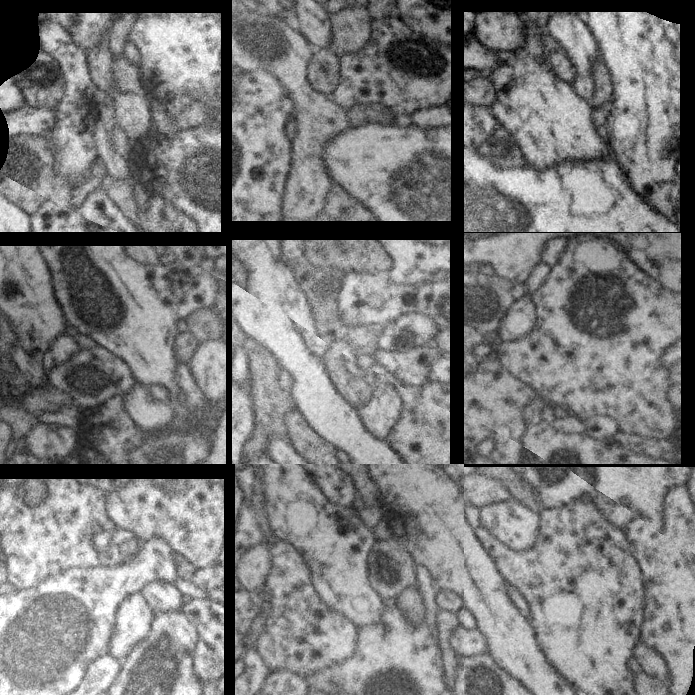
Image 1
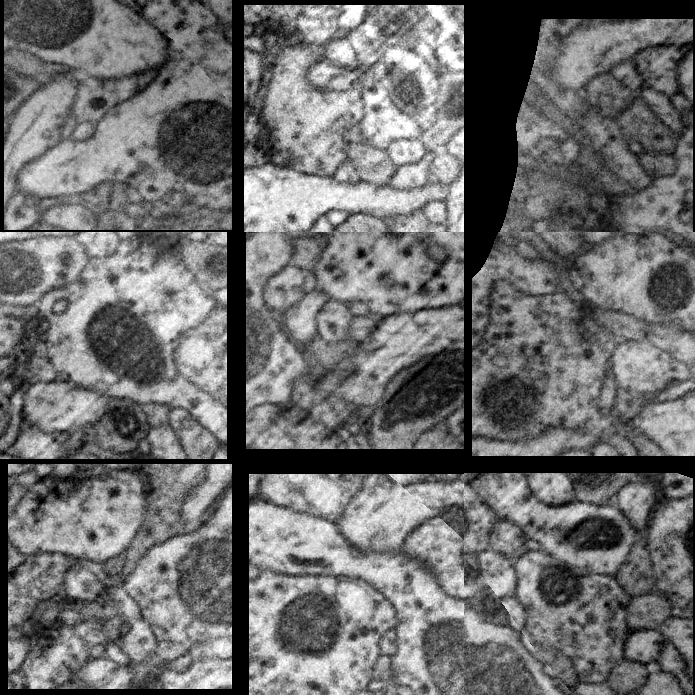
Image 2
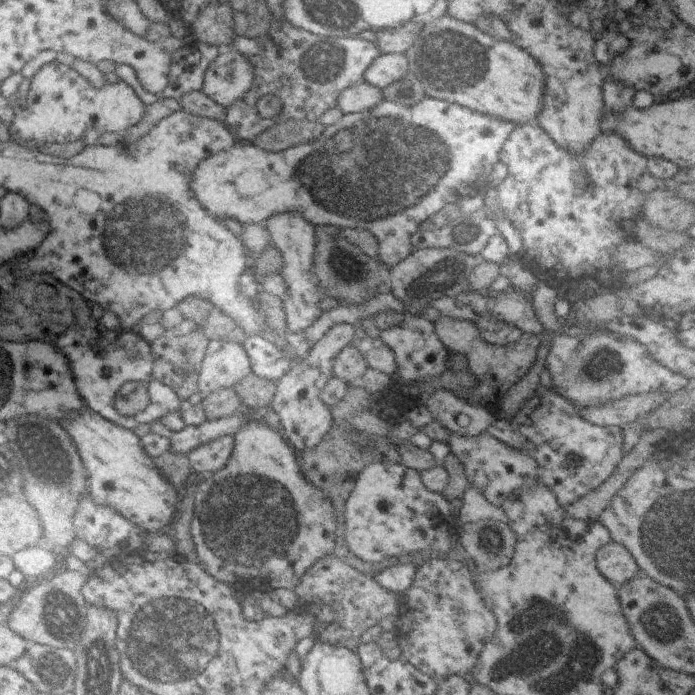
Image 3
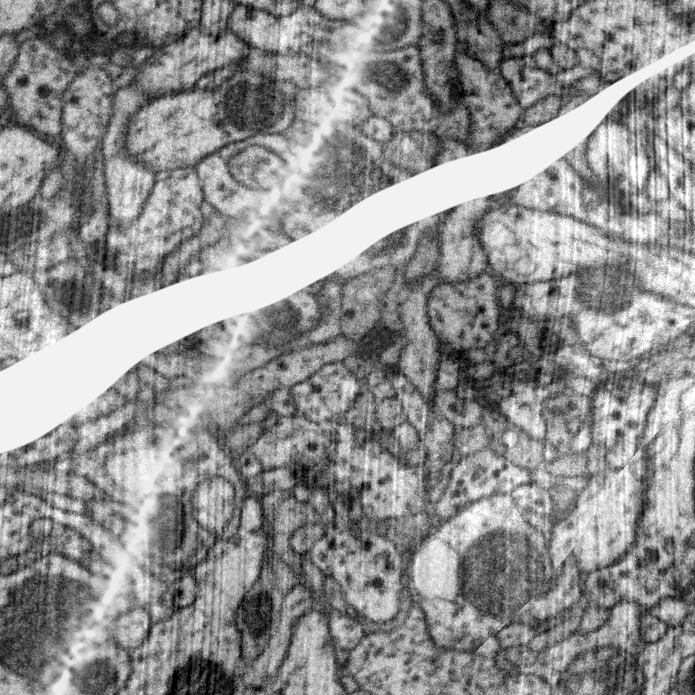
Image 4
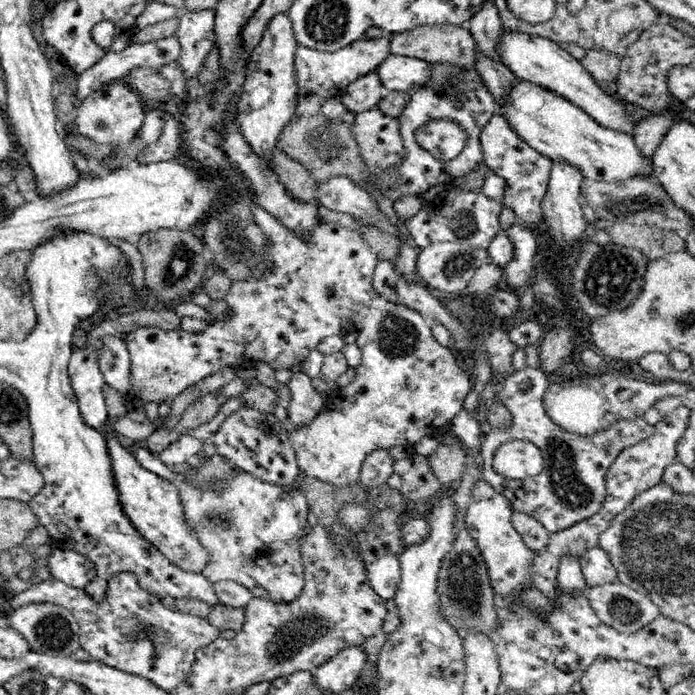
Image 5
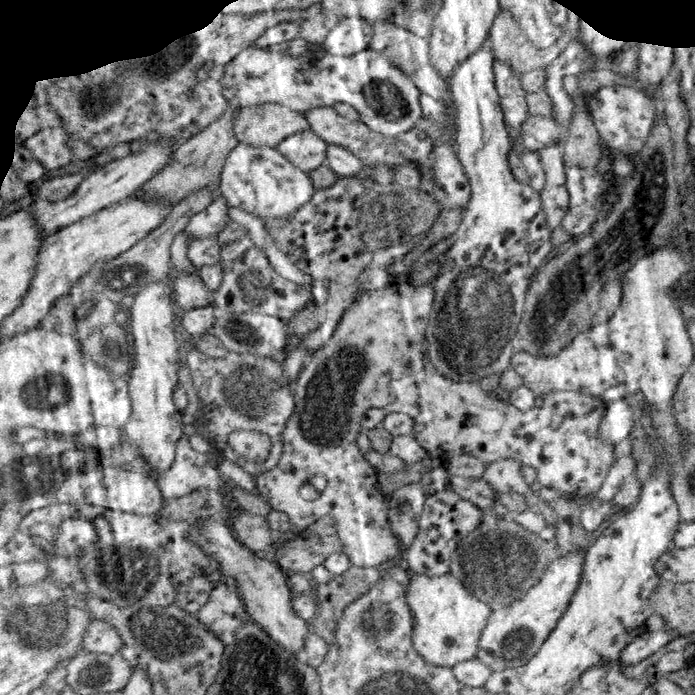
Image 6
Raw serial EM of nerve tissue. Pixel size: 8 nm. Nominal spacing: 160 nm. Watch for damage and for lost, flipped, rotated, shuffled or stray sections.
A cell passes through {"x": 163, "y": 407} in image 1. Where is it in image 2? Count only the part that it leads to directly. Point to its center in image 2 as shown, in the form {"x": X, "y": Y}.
{"x": 300, "y": 323}

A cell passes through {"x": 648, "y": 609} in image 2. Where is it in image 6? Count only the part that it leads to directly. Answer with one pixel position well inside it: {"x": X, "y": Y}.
{"x": 511, "y": 46}

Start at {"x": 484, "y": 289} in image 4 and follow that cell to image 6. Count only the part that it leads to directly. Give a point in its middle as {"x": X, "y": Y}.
{"x": 379, "y": 358}

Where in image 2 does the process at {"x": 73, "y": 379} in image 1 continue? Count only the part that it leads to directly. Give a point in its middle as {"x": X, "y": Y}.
{"x": 334, "y": 320}

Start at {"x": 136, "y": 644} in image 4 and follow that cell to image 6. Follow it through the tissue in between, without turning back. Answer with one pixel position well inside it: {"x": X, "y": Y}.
{"x": 103, "y": 638}

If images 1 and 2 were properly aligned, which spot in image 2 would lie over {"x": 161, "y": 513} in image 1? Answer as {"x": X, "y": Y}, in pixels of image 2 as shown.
{"x": 191, "y": 613}

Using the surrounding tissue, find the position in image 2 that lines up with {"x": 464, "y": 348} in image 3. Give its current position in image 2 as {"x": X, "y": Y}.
{"x": 335, "y": 114}

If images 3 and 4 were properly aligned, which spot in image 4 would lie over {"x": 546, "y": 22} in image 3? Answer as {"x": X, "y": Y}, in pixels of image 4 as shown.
{"x": 163, "y": 54}

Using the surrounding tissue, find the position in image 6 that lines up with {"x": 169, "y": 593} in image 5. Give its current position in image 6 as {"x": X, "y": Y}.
{"x": 538, "y": 673}

